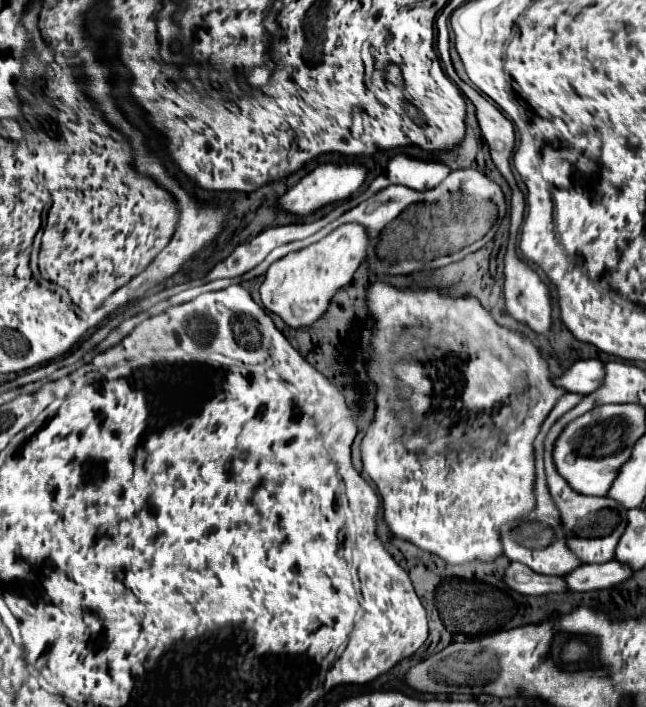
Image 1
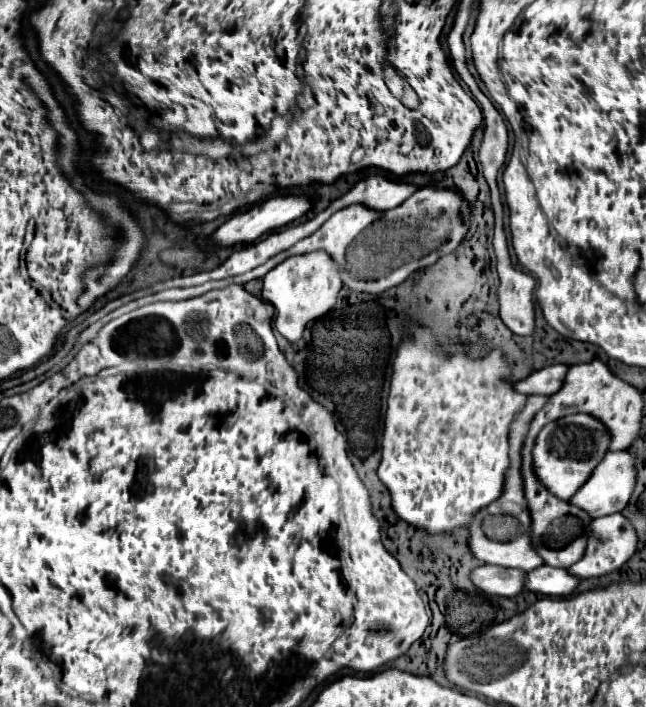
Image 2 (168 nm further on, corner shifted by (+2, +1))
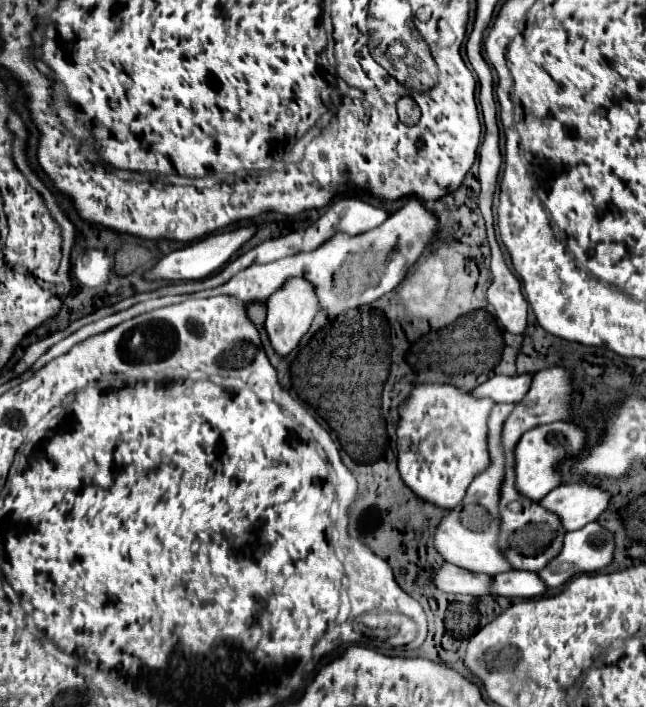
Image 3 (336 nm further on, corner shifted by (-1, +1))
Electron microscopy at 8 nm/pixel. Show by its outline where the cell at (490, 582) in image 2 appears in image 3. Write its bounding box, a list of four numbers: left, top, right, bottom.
[434,563,488,595]

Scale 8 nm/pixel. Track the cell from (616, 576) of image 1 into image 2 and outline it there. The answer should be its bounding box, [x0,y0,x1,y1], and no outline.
[525,565,581,597]

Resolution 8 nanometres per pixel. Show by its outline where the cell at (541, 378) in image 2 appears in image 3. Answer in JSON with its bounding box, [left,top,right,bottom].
[470,375,528,403]

